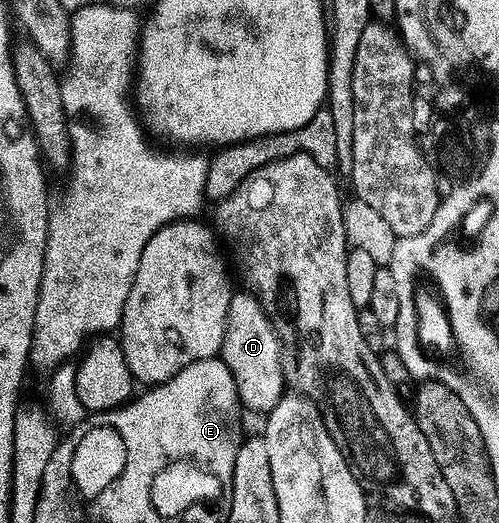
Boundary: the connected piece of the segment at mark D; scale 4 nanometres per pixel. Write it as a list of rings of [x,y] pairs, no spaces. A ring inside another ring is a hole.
[[[235,294],[228,311],[226,340],[220,358],[228,365],[236,381],[243,408],[247,412],[255,411],[256,414],[262,415],[261,417],[268,417],[288,394],[282,337],[257,295],[245,294]]]

